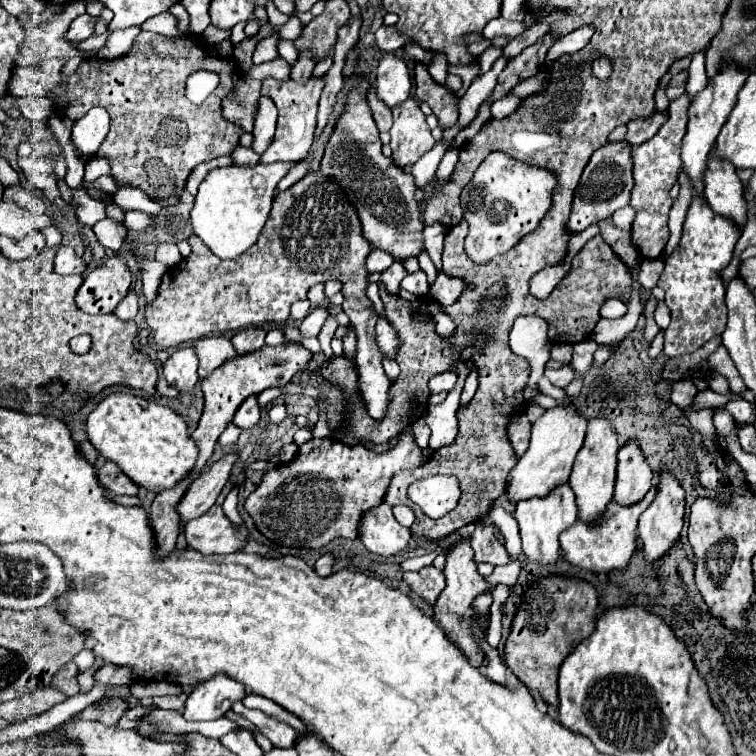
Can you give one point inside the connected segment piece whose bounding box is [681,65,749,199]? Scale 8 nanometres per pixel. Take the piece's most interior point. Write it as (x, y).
(709, 110)

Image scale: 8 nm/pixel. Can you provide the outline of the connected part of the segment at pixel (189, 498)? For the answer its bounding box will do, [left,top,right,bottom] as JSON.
[175,453,239,551]

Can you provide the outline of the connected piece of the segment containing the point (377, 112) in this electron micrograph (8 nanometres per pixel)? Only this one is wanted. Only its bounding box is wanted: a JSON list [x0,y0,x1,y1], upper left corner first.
[369,91,393,133]

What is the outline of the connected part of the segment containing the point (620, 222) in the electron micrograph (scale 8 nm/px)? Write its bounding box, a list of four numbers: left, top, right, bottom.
[611,205,635,229]

